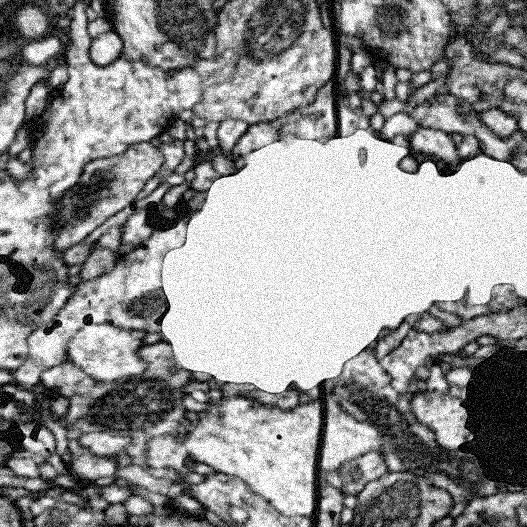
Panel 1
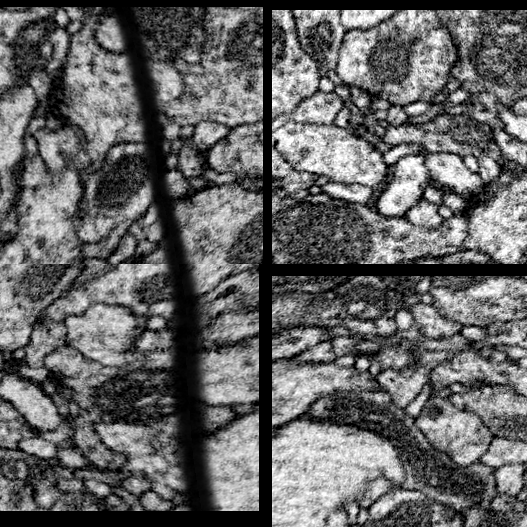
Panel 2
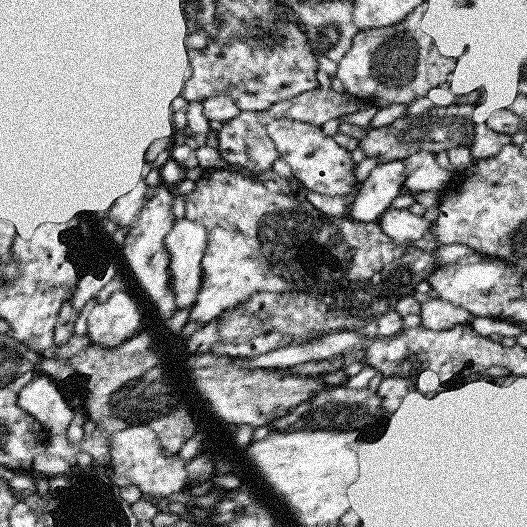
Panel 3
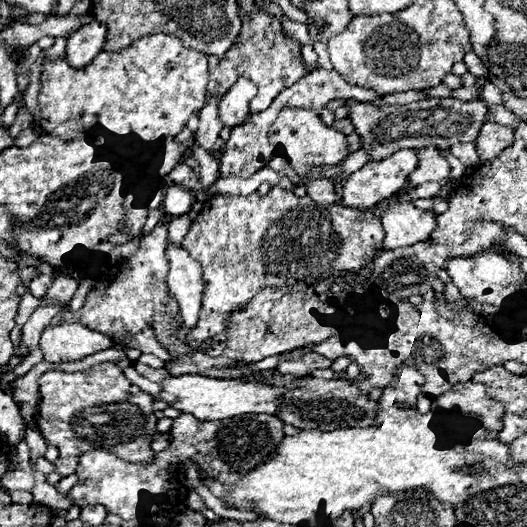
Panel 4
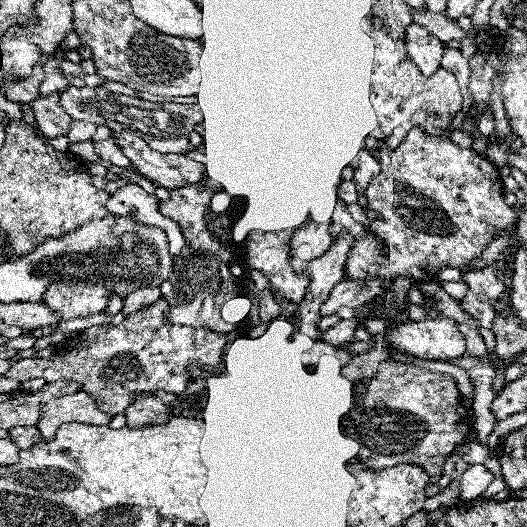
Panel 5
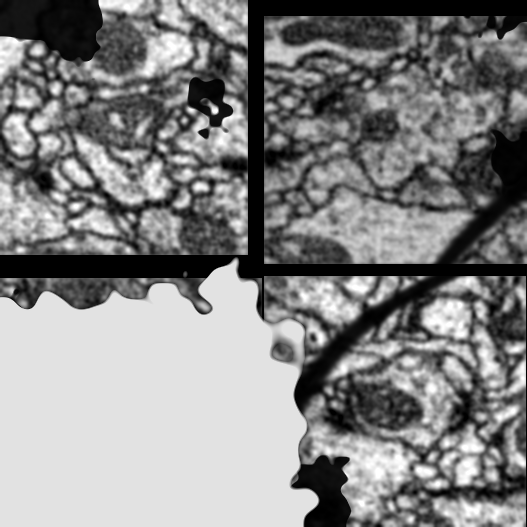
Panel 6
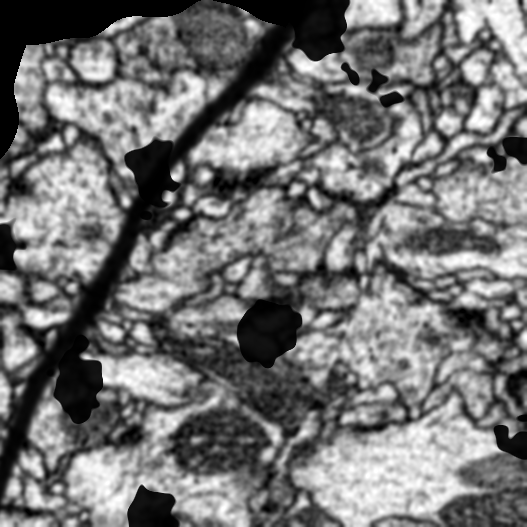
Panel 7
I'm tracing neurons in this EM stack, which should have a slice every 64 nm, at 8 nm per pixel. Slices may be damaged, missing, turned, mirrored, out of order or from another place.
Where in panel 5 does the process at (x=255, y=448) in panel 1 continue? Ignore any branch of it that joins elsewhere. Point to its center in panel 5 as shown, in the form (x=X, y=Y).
(x=189, y=467)

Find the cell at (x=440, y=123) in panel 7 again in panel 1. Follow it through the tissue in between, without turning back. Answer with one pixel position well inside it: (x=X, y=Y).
(x=469, y=149)

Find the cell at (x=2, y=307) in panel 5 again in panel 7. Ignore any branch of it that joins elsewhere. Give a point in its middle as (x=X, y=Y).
(x=487, y=289)

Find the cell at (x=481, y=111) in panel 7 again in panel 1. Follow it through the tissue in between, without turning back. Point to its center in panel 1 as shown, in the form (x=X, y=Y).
(x=504, y=125)

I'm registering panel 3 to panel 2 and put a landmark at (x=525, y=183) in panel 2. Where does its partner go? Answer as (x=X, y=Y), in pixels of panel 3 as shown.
(x=495, y=172)

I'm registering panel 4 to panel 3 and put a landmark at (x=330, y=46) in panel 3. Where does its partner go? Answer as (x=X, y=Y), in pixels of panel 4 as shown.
(x=321, y=33)

